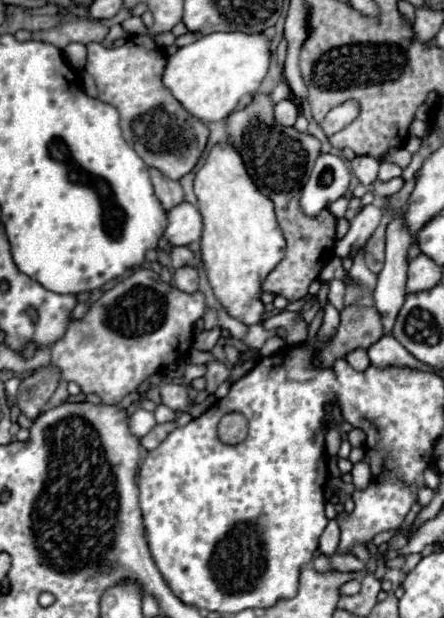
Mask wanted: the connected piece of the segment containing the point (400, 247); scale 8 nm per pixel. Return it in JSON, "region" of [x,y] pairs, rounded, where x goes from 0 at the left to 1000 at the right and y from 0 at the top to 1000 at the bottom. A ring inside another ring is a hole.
{"region":[[[905,348],[887,351],[869,374],[869,422],[851,442],[842,468],[842,497],[860,513],[865,539],[878,542],[892,523],[892,510],[914,484],[914,439],[919,439],[919,400],[928,380],[914,371]]]}

